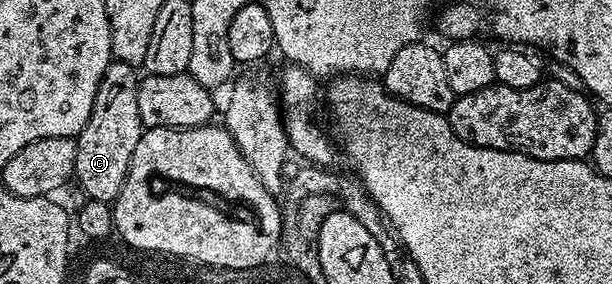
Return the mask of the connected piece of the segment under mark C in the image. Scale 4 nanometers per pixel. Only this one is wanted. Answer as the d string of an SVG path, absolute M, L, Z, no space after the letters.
M114 61L101 77L89 121L85 121L85 129L81 129L75 139L77 161L73 179L76 184L79 182L87 199L114 204L115 198L121 193L133 161L133 149L137 149L137 141L141 141L145 130L141 113L137 110L139 80L136 68Z

